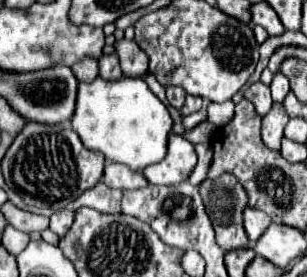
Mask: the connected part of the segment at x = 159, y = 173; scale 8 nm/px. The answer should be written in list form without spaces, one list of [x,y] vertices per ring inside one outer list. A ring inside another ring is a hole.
[[[171,134],[165,160],[157,164],[149,164],[143,170],[143,174],[151,184],[177,186],[189,178],[195,164],[197,164],[197,154],[193,144],[183,136]]]

